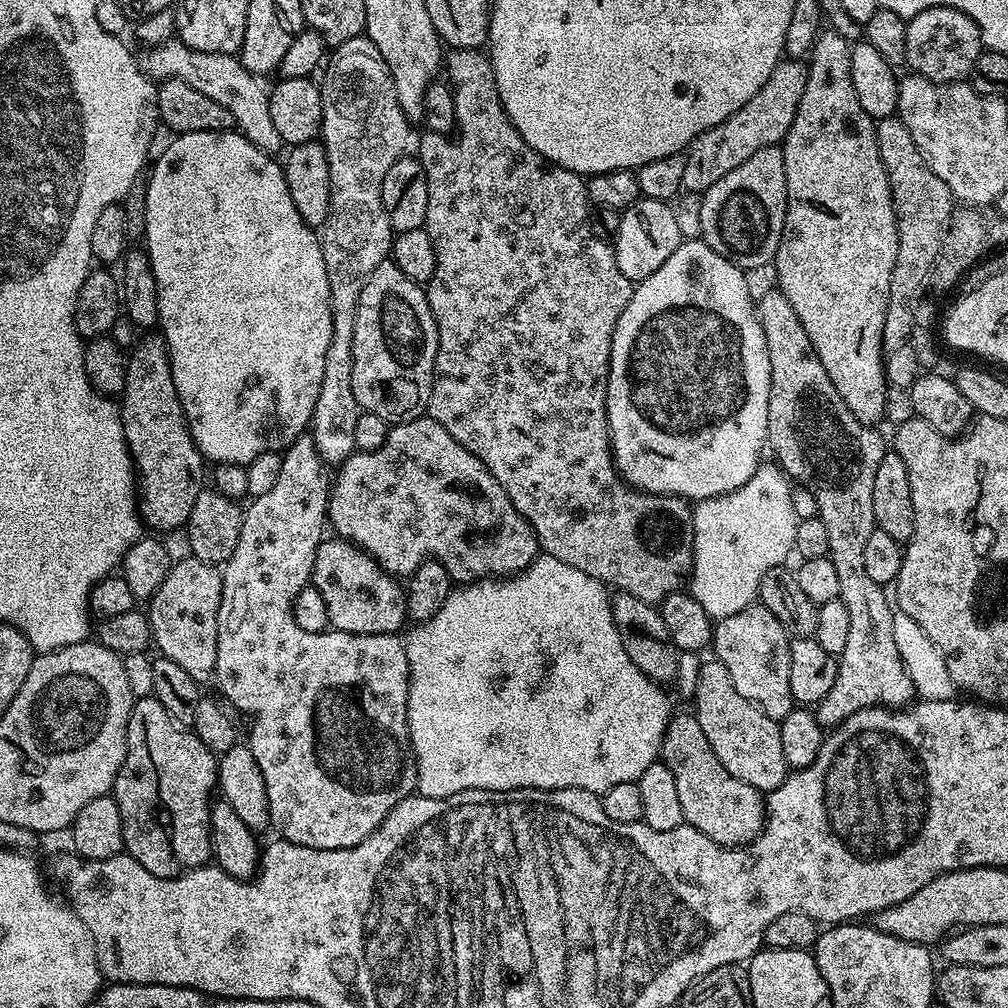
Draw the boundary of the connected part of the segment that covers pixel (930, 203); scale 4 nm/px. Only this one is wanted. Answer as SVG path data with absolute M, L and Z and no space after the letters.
M884 116L875 121L875 125L878 154L888 175L898 230L898 258L894 274L890 274L890 298L886 306L886 322L882 326L884 350L890 352L911 341L912 331L918 323L916 311L920 308L920 299L924 296L924 288L926 292L929 287L932 267L952 220L954 197L946 182L930 170L899 116Z

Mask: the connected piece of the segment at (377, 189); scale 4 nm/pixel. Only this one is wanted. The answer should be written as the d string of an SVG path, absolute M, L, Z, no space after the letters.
M361 34L335 45L323 65L323 72L324 80L319 81L322 98L320 136L330 166L330 210L320 245L326 262L326 278L330 282L332 333L326 350L326 366L322 366L322 387L318 390L318 402L314 402L310 435L325 465L339 466L354 451L354 425L362 411L354 398L354 318L358 318L358 298L362 286L366 286L366 278L374 274L383 260L389 259L392 251L394 233L382 202L382 178L386 178L390 166L405 155L410 122L402 114L402 106L398 106L390 70L367 35Z

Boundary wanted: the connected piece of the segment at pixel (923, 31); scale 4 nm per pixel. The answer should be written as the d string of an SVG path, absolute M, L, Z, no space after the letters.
M934 6L930 10L922 10L922 14L913 16L906 23L907 67L915 75L925 76L939 84L955 84L971 77L974 62L978 62L980 53L985 51L984 37L978 30L975 19L962 10L954 10L946 6Z

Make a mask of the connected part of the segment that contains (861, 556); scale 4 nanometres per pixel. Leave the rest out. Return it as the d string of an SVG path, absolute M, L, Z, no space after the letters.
M779 290L771 291L761 300L759 297L756 304L756 316L760 319L762 334L766 338L766 350L770 354L766 444L770 452L776 455L773 456L775 463L788 475L789 481L801 488L810 489L814 498L818 498L818 516L822 522L826 522L826 534L830 537L827 557L830 562L834 562L834 570L838 570L840 600L846 602L846 611L850 617L850 635L846 637L846 650L842 650L838 658L834 686L830 686L830 694L826 694L826 698L822 698L814 708L816 720L825 729L831 730L858 710L881 706L903 708L916 696L910 674L906 674L902 666L898 646L894 646L893 605L886 602L882 585L874 582L870 574L866 574L866 541L877 528L874 518L874 477L878 471L878 462L882 462L886 451L886 440L876 433L877 429L873 425L858 422L858 418L850 414L846 402L838 398L838 390L834 390L830 374L826 374L822 362L818 362L814 346L810 346L810 338L806 338L806 330L802 330L798 314L794 314L794 306L786 302Z

